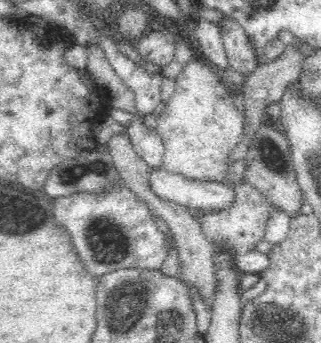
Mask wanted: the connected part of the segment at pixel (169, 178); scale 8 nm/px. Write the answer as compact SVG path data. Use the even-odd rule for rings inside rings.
M151 168L148 184L157 197L188 209L221 211L235 199L234 189L226 183L187 179L165 168Z

